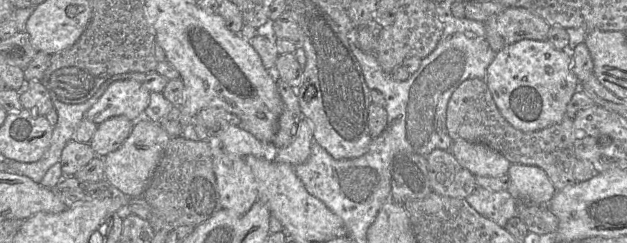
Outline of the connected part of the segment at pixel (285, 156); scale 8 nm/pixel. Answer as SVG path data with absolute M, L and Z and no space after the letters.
M303 118L292 142L286 147L277 149L274 160L289 163L293 166L304 163L310 156L313 130L313 122Z

